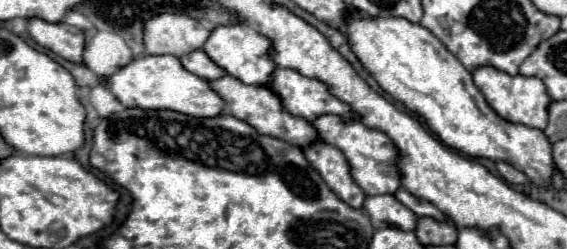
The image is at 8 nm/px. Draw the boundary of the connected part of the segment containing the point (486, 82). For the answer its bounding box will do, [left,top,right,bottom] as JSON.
[472,65,550,129]

